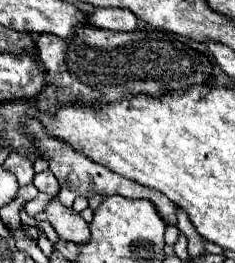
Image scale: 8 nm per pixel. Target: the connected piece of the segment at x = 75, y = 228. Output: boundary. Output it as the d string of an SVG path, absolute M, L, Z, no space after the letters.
M54 198L48 208L44 212L38 214L38 220L48 220L54 230L58 232L58 236L66 242L74 242L74 244L86 244L90 242L90 228L84 222L84 218L74 212L72 208L66 208L58 202L58 198Z

